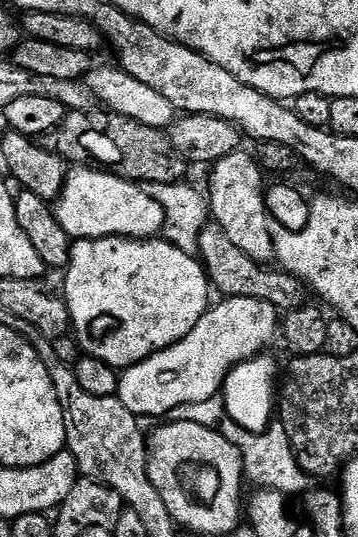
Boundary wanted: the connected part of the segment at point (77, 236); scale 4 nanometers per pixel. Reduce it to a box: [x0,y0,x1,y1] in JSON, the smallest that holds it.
[54,166,165,241]

